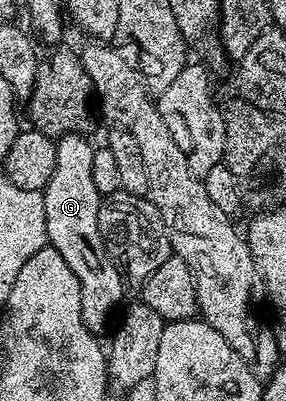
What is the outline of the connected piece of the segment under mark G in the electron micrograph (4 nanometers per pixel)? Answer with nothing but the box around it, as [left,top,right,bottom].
[42,134,125,334]

